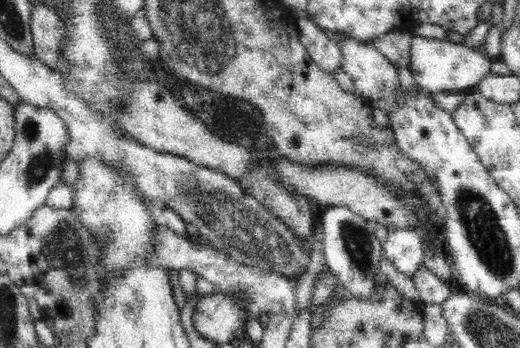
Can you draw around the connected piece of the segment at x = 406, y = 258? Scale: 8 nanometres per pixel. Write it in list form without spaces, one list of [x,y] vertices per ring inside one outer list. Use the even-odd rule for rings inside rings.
[[[395,228],[387,232],[387,240],[383,242],[385,258],[388,258],[405,276],[413,276],[423,262],[423,233],[420,228]]]

